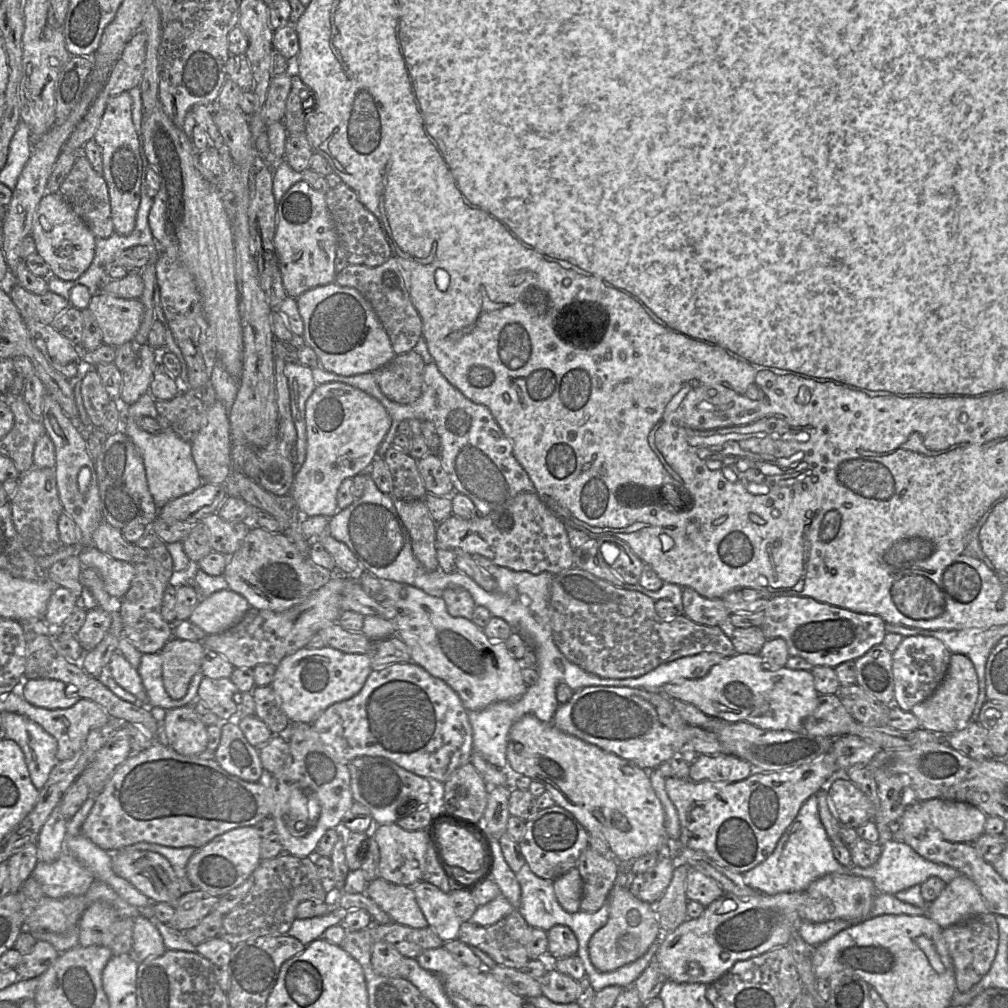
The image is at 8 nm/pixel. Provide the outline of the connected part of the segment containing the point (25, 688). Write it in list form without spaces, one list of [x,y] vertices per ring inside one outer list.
[[[22,677],[10,693],[17,693],[30,704],[47,709],[69,708],[81,699],[71,687],[56,679]]]

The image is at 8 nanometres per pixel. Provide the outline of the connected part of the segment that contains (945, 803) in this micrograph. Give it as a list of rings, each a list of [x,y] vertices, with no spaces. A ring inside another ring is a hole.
[[[933,798],[922,805],[932,825],[948,842],[972,843],[984,833],[987,815],[969,803]]]

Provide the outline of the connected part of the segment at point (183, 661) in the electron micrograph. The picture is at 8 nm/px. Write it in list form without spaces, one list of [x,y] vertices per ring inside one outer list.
[[[172,637],[160,651],[164,687],[172,699],[186,695],[192,678],[201,671],[204,649],[202,642]]]

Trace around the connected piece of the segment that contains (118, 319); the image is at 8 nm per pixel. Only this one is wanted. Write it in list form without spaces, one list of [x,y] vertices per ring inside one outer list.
[[[99,292],[91,297],[87,308],[97,321],[102,332],[103,343],[117,347],[134,341],[143,315],[143,304],[139,299],[124,299]]]

